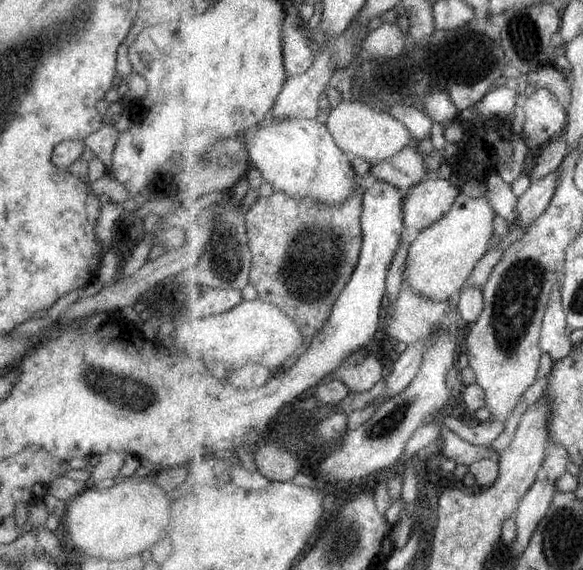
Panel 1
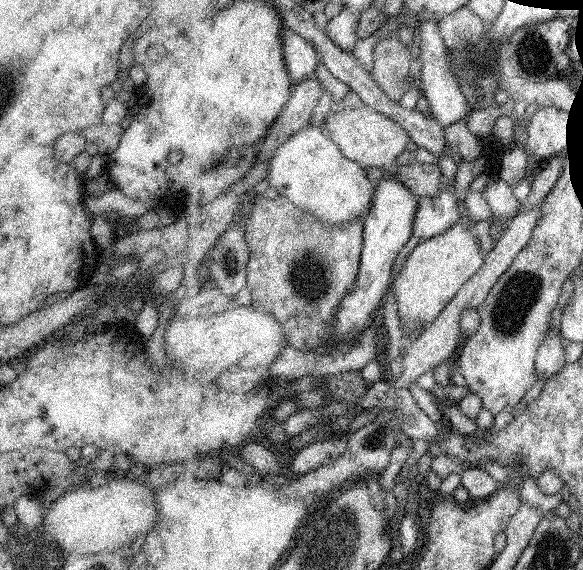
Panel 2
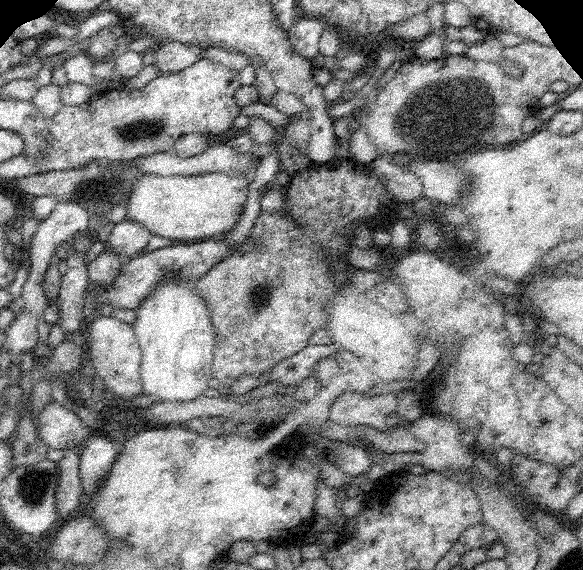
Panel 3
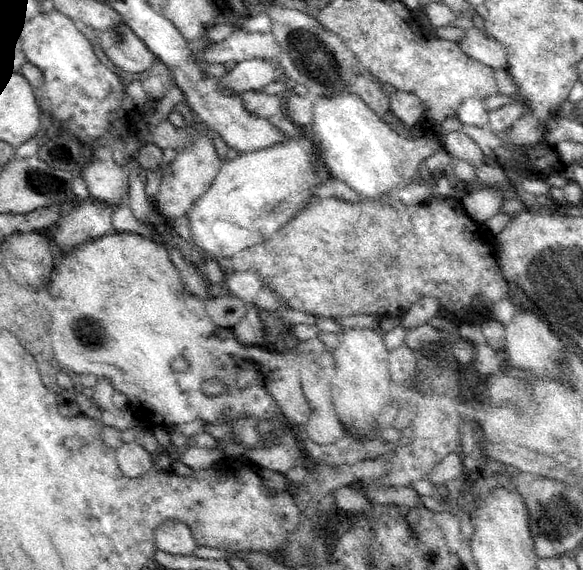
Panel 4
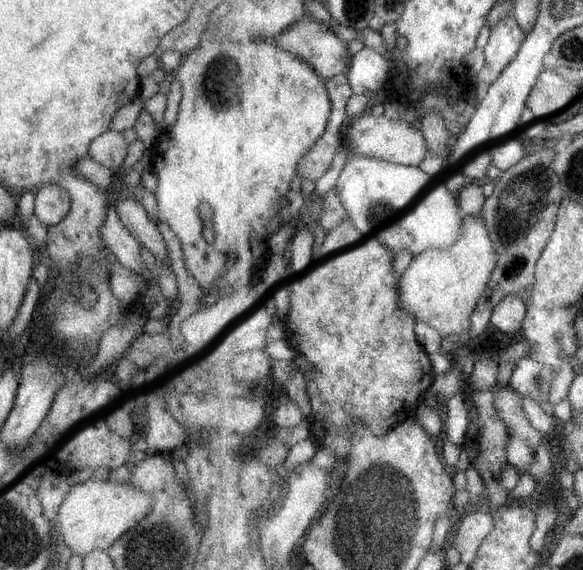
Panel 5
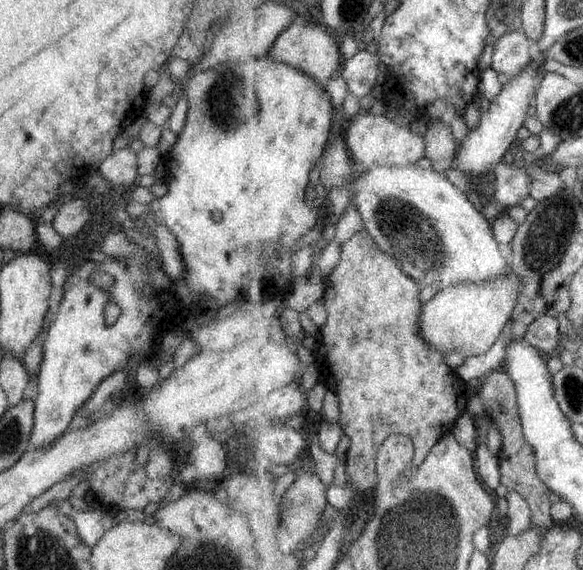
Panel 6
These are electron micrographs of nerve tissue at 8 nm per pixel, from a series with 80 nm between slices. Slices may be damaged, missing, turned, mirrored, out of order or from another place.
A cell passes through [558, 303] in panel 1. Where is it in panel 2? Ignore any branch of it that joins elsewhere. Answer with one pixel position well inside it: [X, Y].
[551, 359]

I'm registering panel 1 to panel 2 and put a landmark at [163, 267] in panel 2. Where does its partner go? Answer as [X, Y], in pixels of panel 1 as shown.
[162, 271]

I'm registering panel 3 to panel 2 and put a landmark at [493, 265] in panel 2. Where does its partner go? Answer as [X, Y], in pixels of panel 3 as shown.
[128, 169]

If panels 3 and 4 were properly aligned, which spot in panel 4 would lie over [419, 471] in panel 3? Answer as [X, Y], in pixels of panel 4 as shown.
[275, 482]

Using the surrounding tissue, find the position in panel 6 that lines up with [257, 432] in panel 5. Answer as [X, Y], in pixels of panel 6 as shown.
[294, 462]

